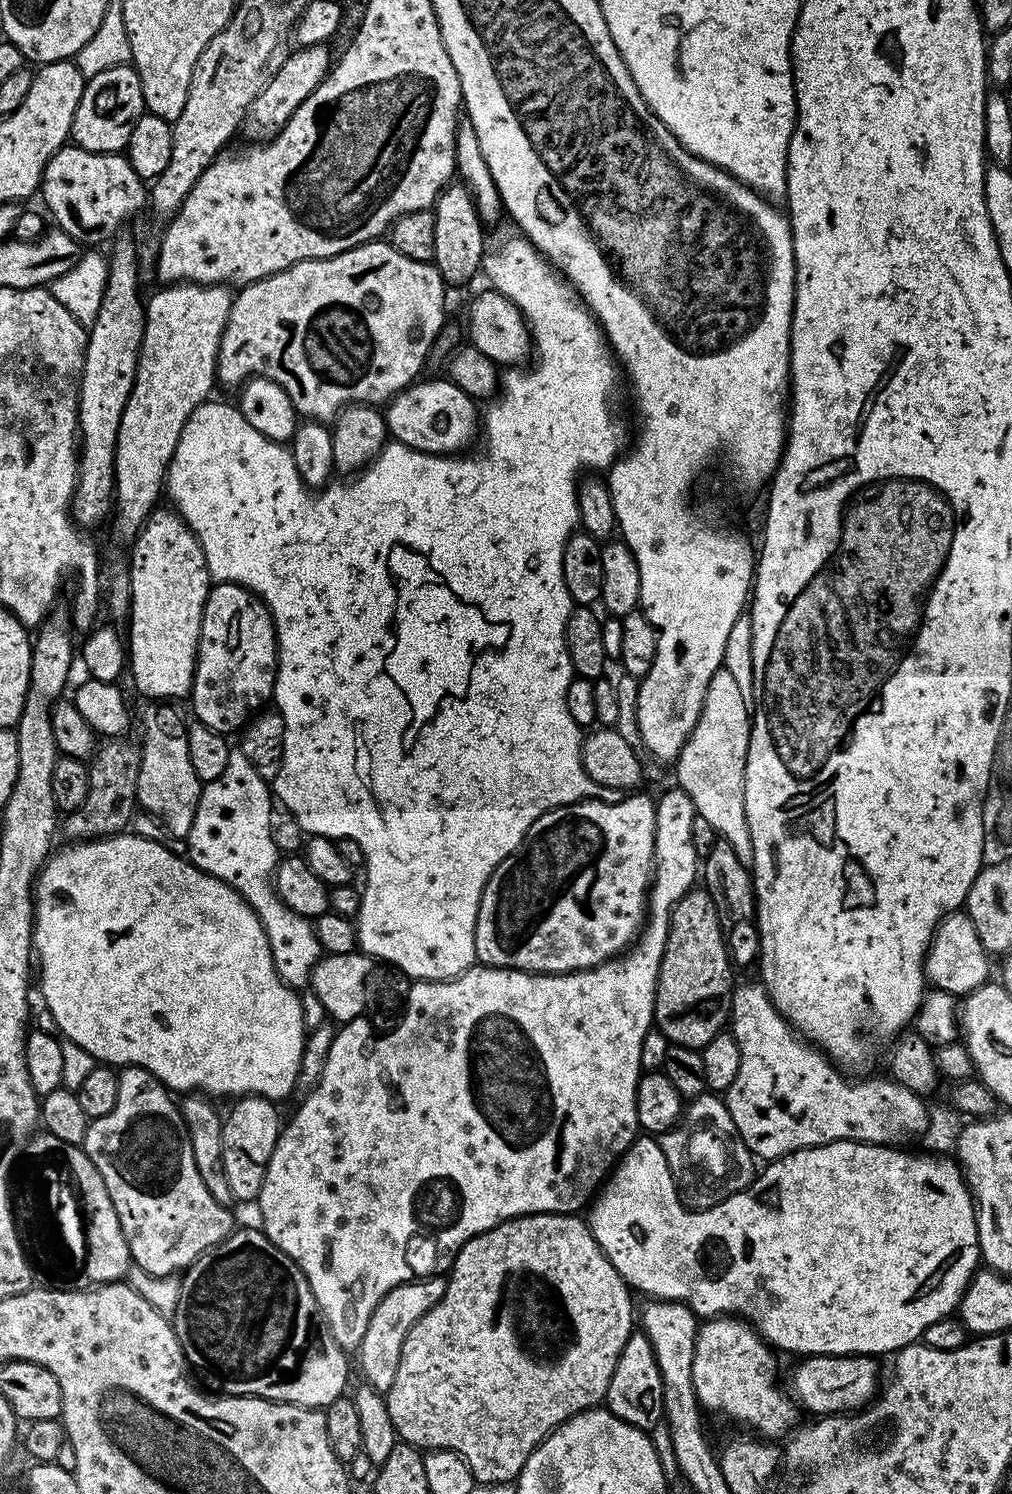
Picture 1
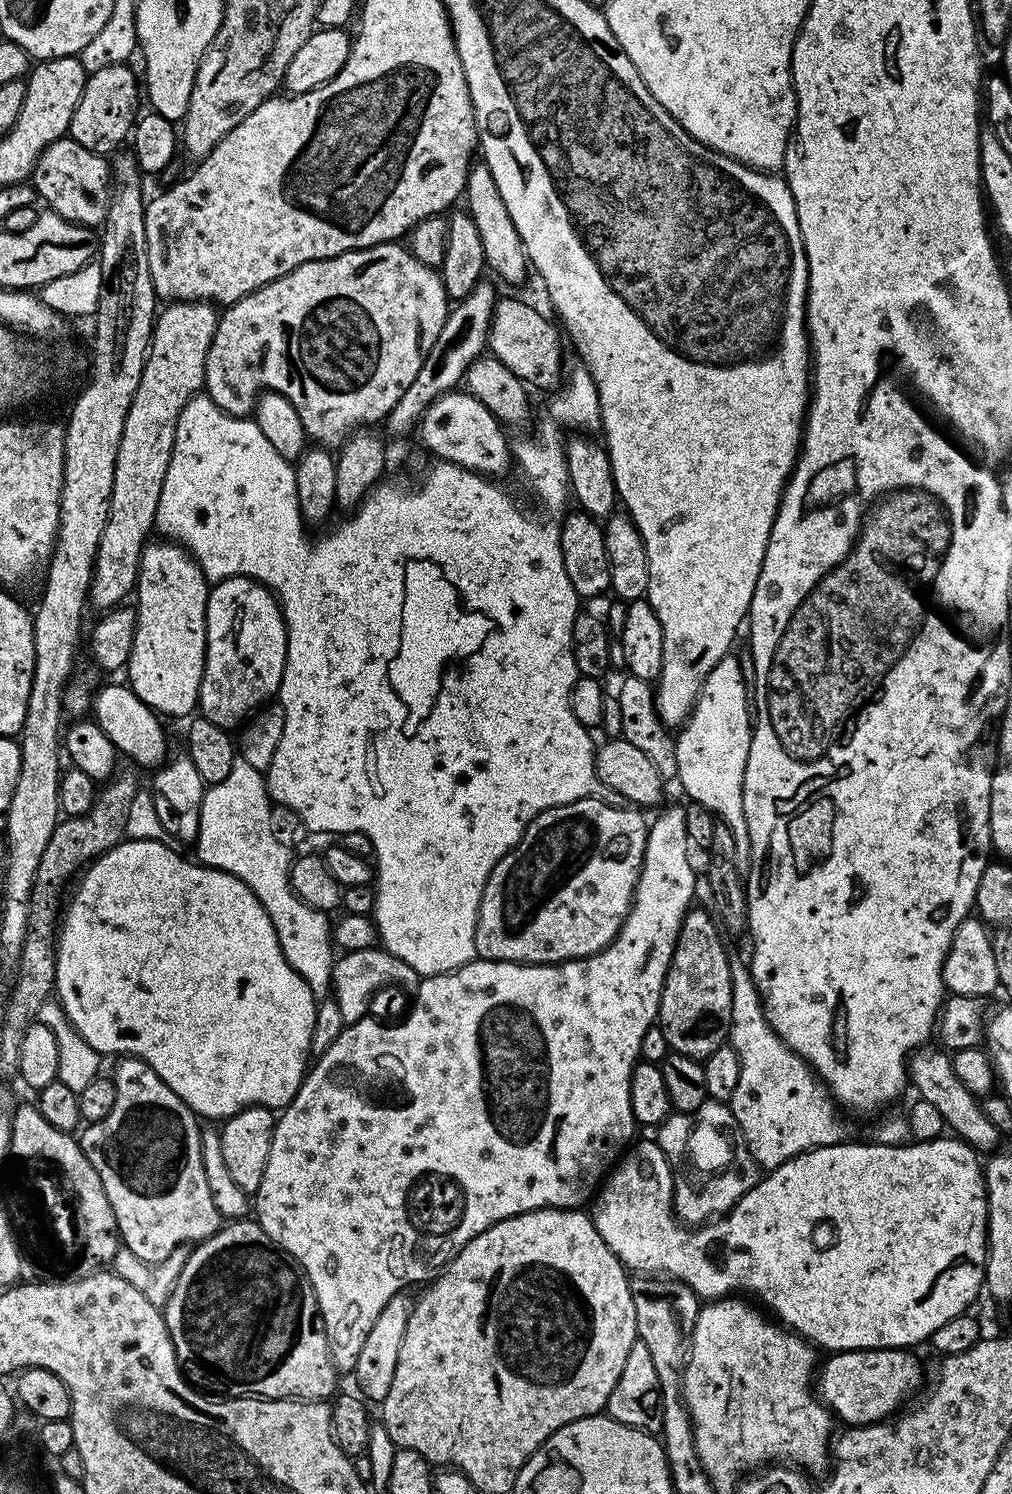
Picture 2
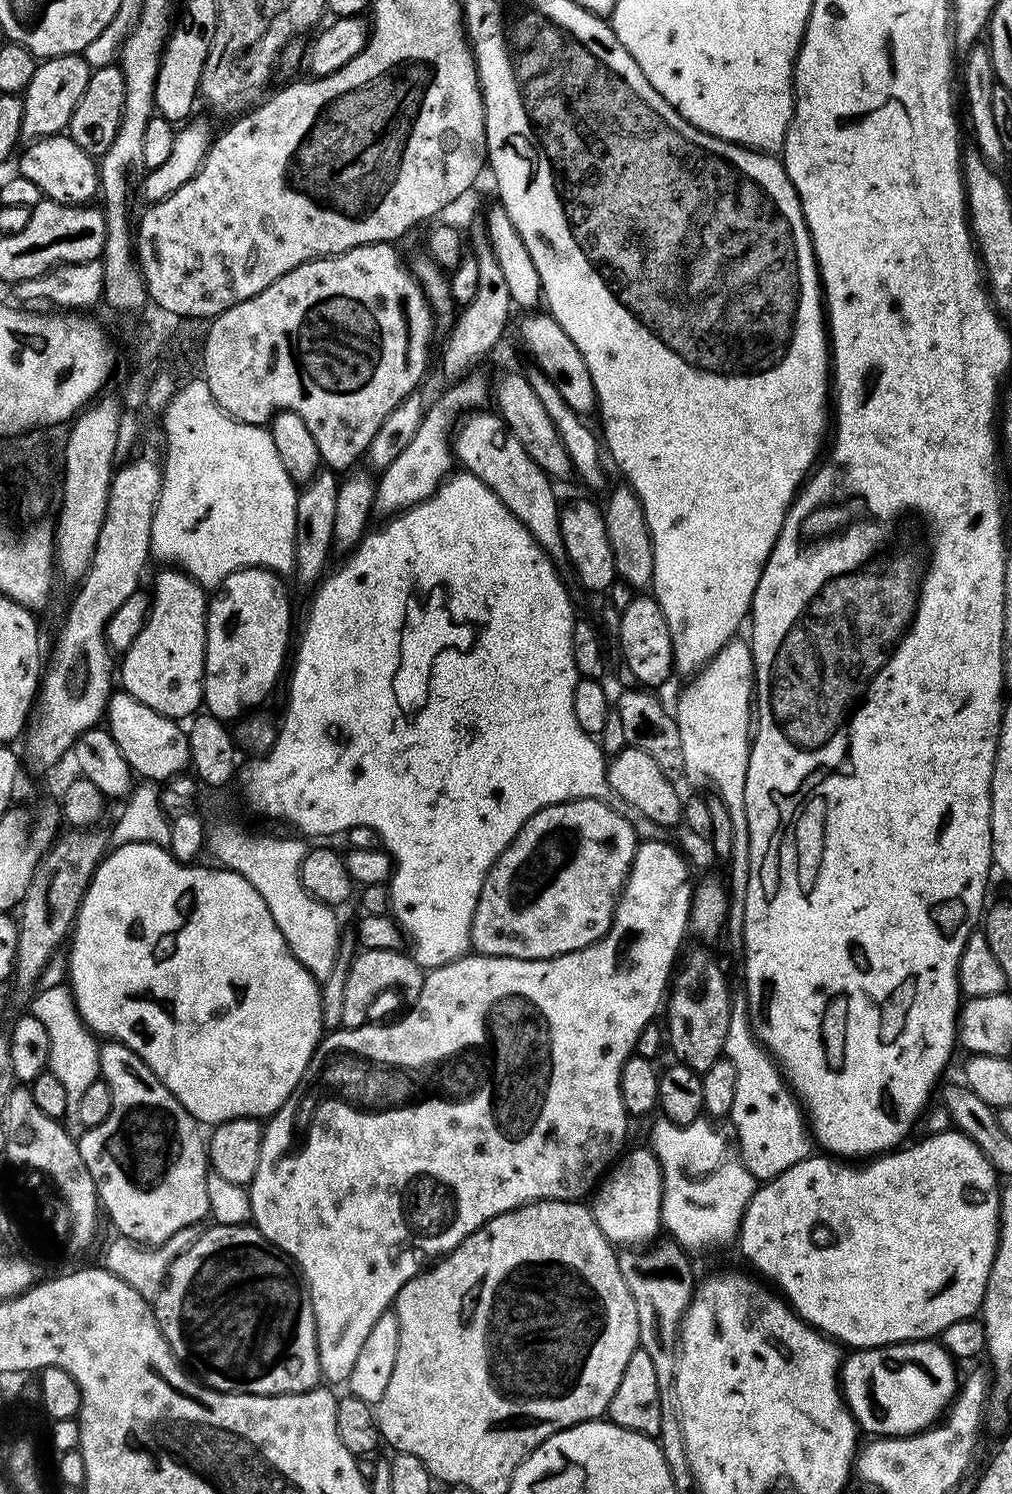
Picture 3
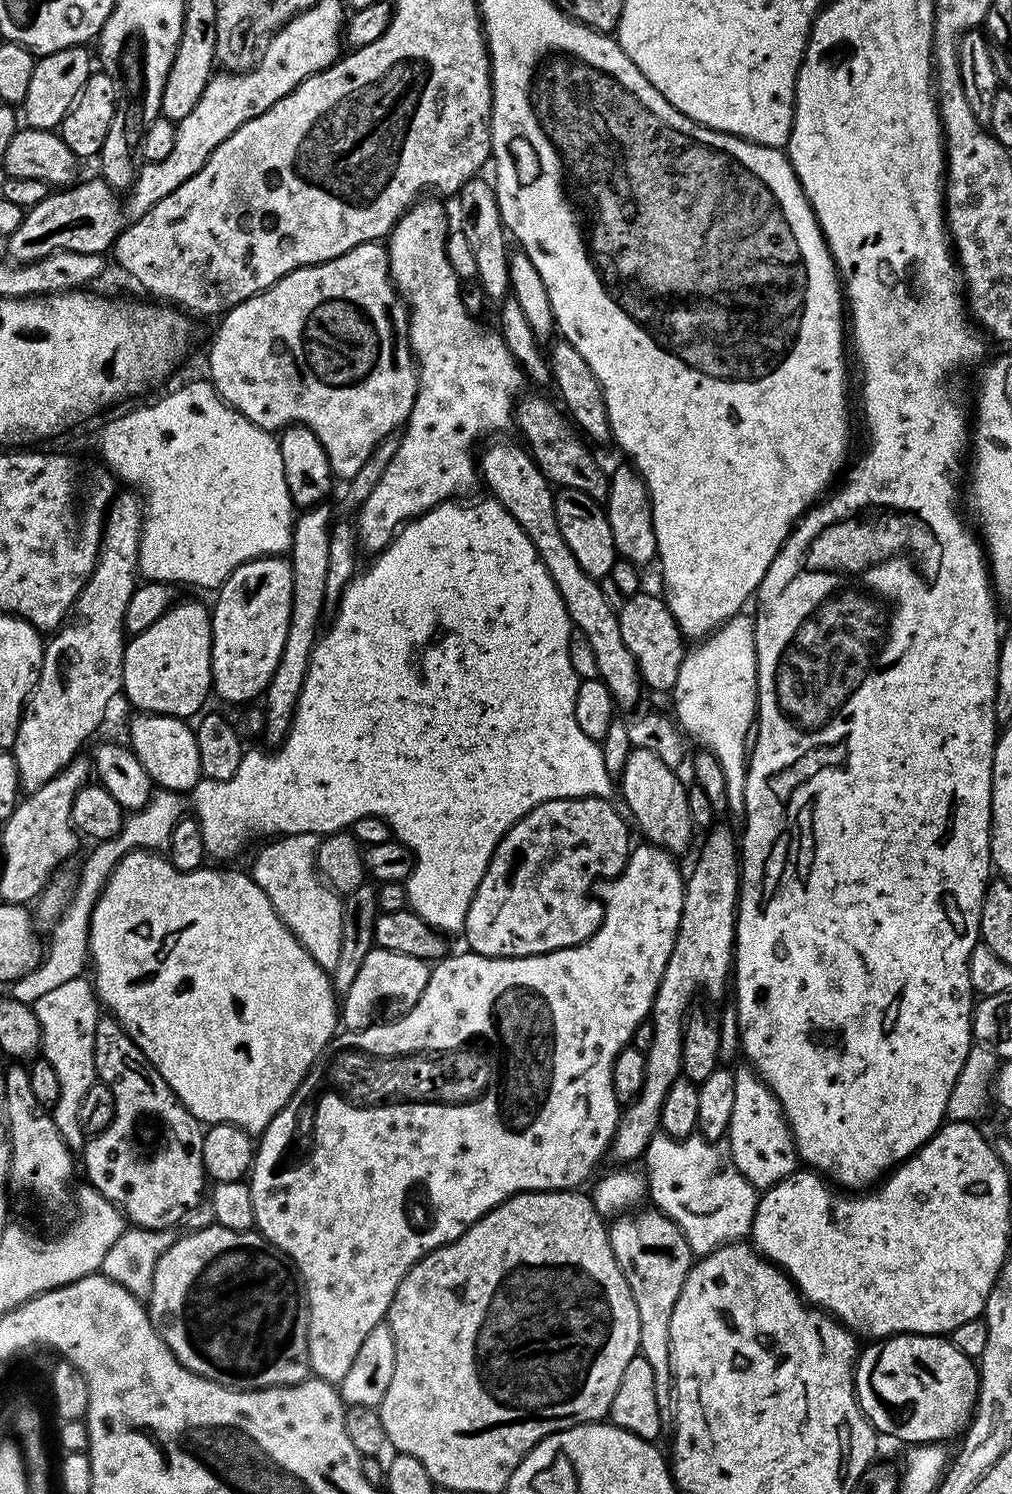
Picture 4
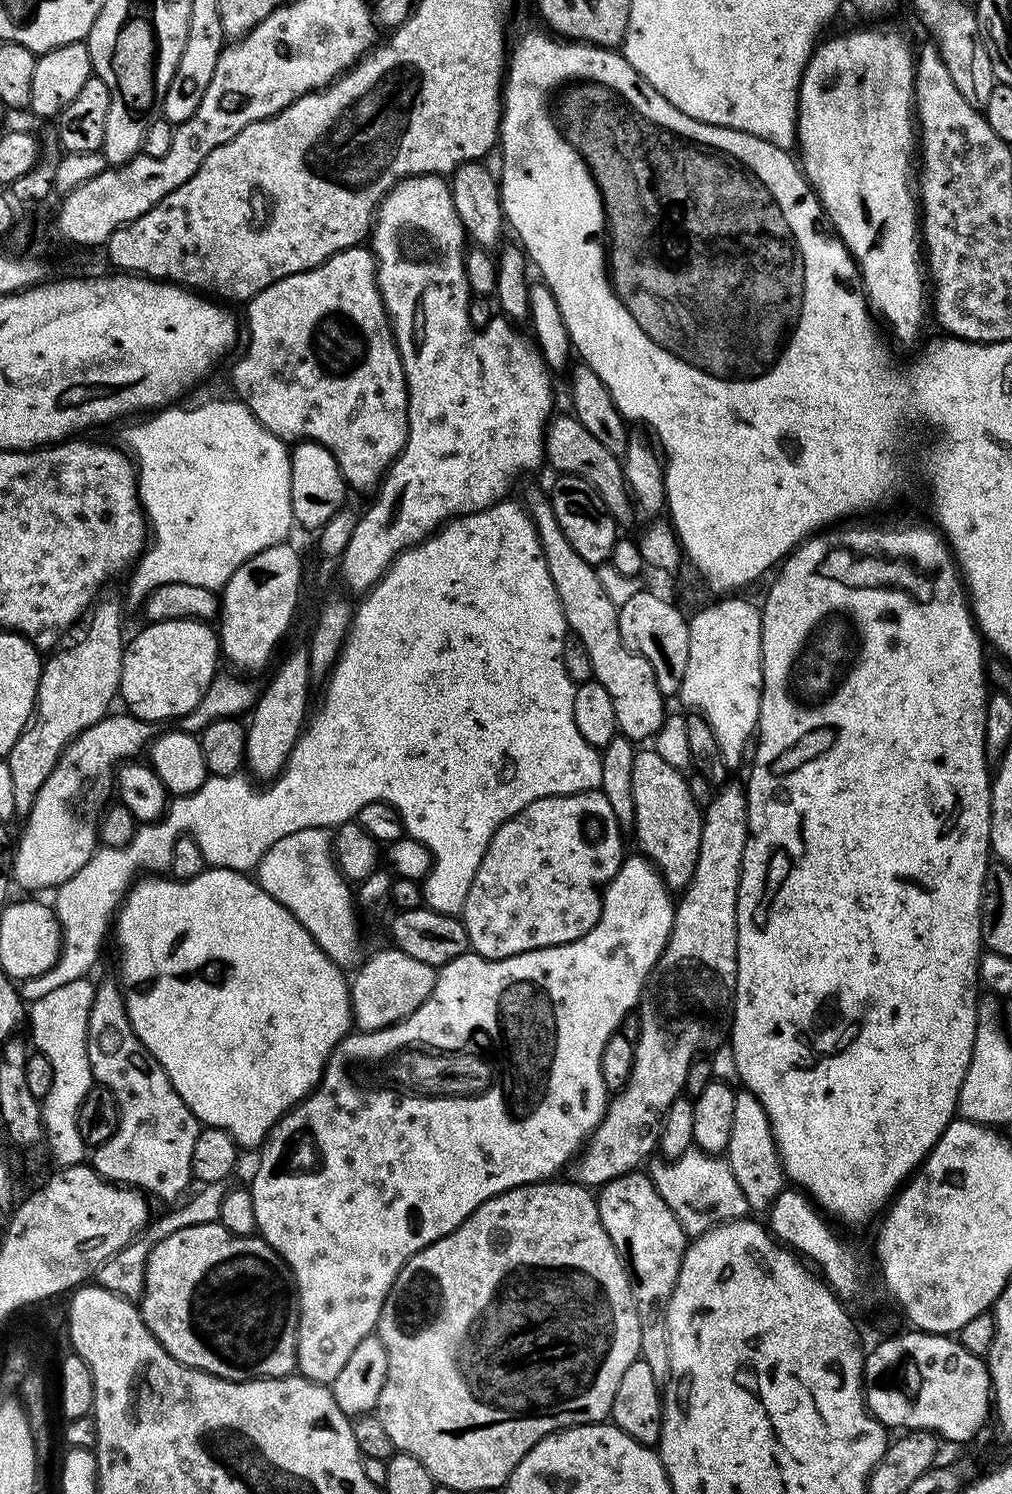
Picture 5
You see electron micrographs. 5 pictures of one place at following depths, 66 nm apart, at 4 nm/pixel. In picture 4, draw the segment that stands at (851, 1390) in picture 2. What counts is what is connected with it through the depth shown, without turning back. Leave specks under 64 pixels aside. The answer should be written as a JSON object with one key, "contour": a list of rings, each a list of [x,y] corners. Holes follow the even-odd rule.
{"contour":[[[893,1334],[877,1339],[856,1358],[856,1401],[862,1414],[871,1422],[881,1437],[893,1436],[904,1446],[948,1442],[951,1436],[959,1437],[967,1429],[976,1410],[976,1396],[980,1392],[980,1374],[973,1357],[962,1354],[951,1339],[939,1336]]]}

